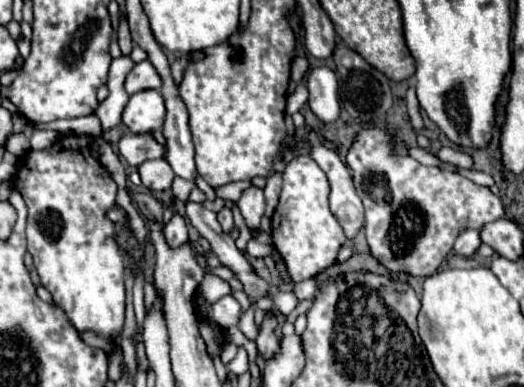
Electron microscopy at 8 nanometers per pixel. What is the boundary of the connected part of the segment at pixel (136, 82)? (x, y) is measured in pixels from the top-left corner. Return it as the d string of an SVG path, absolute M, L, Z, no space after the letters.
M149 59L137 63L125 81L125 91L129 95L145 91L145 89L157 89L157 91L161 89L161 77Z

